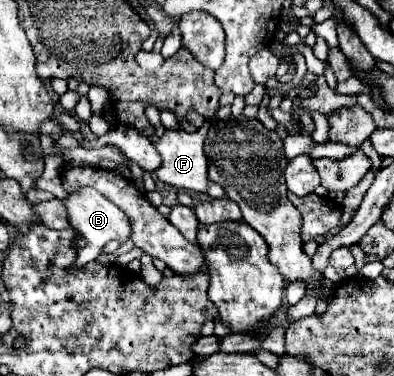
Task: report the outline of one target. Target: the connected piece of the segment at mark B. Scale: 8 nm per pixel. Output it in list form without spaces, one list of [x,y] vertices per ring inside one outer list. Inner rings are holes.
[[[80,188],[80,192],[70,194],[64,204],[66,204],[66,208],[68,208],[70,226],[72,226],[76,232],[80,232],[80,234],[86,238],[86,242],[88,242],[86,248],[78,250],[72,268],[78,270],[78,268],[86,266],[88,262],[96,260],[96,258],[102,254],[102,246],[108,244],[110,240],[116,240],[116,242],[120,242],[120,244],[124,244],[126,240],[130,240],[132,226],[130,226],[128,216],[126,216],[116,204],[112,204],[110,200],[100,198],[100,194],[98,194],[96,190],[92,190],[92,188]]]

